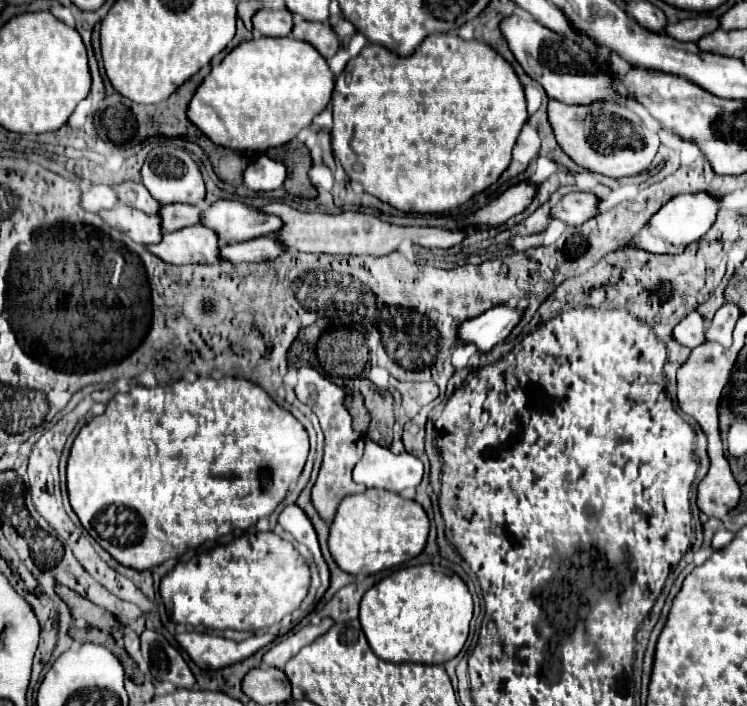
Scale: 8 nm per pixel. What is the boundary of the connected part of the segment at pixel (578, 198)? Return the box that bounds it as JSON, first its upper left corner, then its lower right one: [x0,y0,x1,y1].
[550,193,596,225]

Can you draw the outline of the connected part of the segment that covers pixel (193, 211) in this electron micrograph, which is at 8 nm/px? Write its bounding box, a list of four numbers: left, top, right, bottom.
[160,203,202,231]

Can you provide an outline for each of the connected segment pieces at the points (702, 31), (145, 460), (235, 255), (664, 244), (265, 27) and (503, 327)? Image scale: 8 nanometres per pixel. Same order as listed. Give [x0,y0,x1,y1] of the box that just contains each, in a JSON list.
[[666,17,718,43],[68,377,308,569],[220,237,286,263],[632,193,720,255],[252,9,292,37],[458,305,522,351]]

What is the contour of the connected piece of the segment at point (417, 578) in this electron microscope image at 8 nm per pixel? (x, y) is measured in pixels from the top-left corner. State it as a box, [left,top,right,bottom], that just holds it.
[360,565,472,663]

